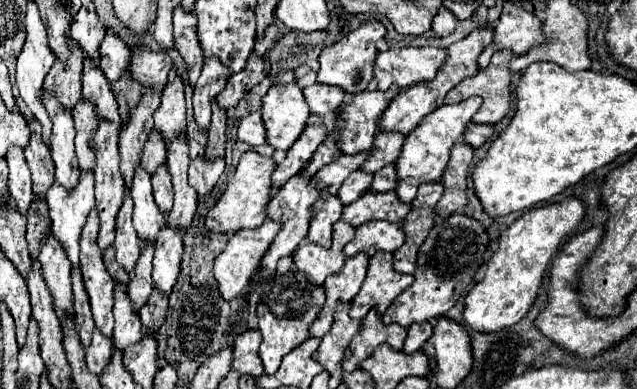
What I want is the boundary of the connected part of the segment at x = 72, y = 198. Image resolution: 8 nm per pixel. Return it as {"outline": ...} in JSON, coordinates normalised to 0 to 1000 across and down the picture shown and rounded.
{"outline":[[[126,450],[126,465],[113,491],[85,470],[72,496],[72,517],[82,563],[82,609],[100,630],[107,671],[116,692],[122,692],[126,599],[135,578],[141,537],[148,532],[148,450]]]}

